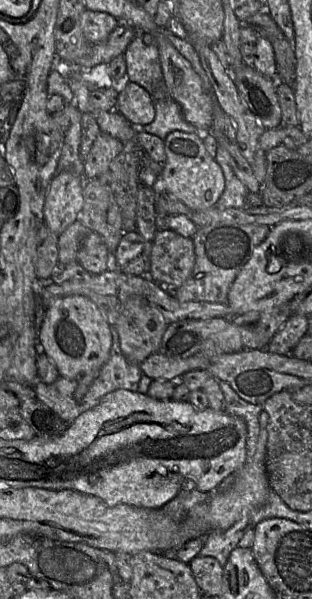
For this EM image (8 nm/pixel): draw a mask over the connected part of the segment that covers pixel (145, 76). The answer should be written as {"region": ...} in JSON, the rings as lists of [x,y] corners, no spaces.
{"region":[[[135,29],[135,35],[123,54],[127,67],[125,81],[137,83],[151,94],[157,84],[163,82],[163,75],[157,41],[146,45],[144,33]]]}

